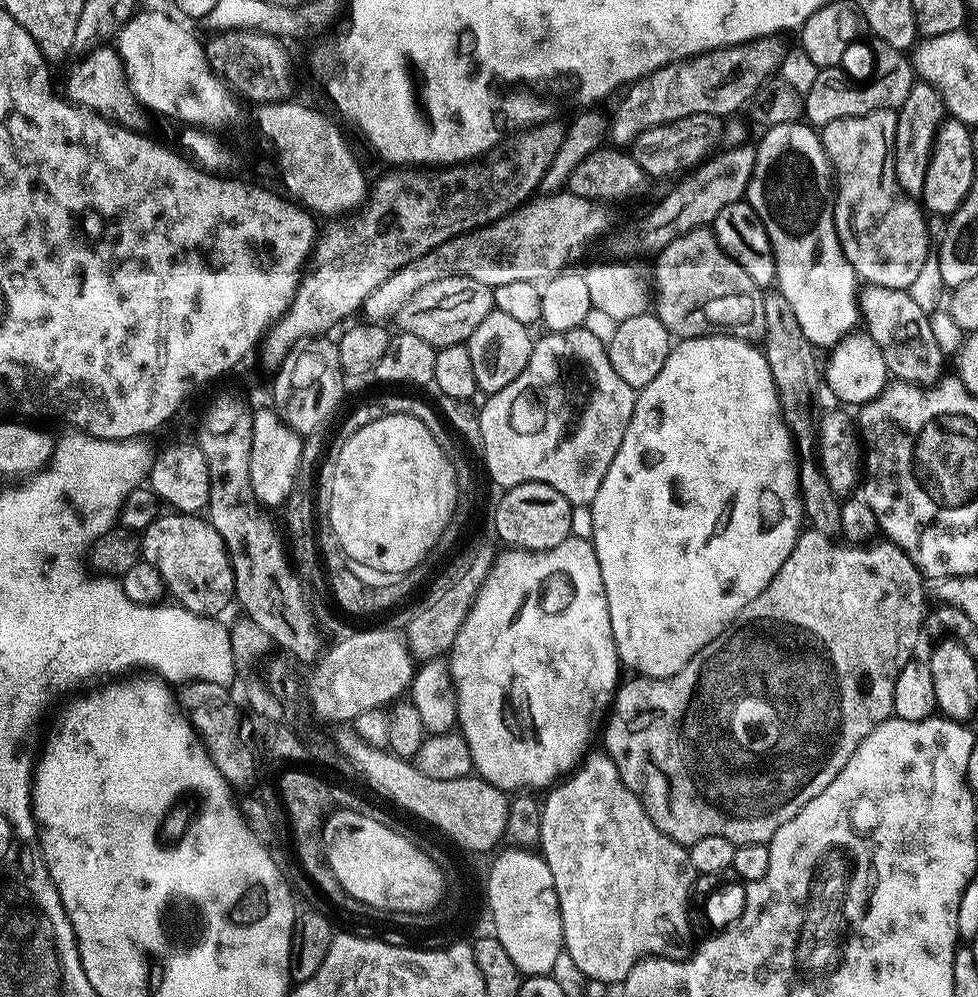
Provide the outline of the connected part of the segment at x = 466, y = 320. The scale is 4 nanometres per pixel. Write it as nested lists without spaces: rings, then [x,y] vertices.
[[[439,276],[422,285],[405,298],[395,309],[394,322],[401,332],[409,332],[430,342],[436,349],[467,342],[478,322],[494,311],[492,289],[474,278],[465,276]]]

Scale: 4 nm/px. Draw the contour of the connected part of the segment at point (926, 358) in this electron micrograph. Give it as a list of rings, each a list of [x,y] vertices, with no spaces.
[[[869,283],[859,289],[858,295],[863,327],[868,336],[878,342],[878,350],[882,350],[882,358],[886,358],[889,373],[908,384],[921,386],[931,386],[941,379],[946,356],[934,340],[929,313],[922,310],[919,299],[902,288]]]

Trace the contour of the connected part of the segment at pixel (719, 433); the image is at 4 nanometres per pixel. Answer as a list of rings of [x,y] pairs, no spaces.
[[[689,336],[681,339],[673,347],[672,353],[666,358],[662,370],[658,370],[658,375],[654,378],[654,382],[650,382],[646,387],[637,391],[636,405],[634,406],[634,414],[630,418],[630,426],[626,426],[626,434],[622,438],[622,446],[618,446],[618,454],[614,454],[614,462],[610,462],[610,470],[606,470],[606,478],[602,478],[602,486],[598,486],[598,494],[594,494],[590,511],[592,511],[592,533],[590,533],[590,539],[594,550],[598,554],[598,566],[602,566],[602,586],[606,586],[606,602],[610,606],[612,637],[620,655],[621,665],[625,669],[633,668],[631,671],[641,676],[673,676],[678,670],[682,670],[682,666],[686,666],[686,662],[690,662],[690,658],[694,658],[694,654],[698,654],[698,650],[702,650],[702,646],[706,646],[714,638],[718,638],[718,634],[722,634],[722,630],[730,627],[736,615],[747,604],[754,602],[754,598],[758,598],[758,594],[762,594],[762,590],[766,590],[766,586],[772,581],[774,574],[778,574],[782,562],[786,562],[786,558],[790,558],[790,550],[794,550],[796,540],[800,537],[802,531],[800,523],[804,524],[806,520],[799,486],[798,452],[794,447],[792,432],[784,421],[774,378],[771,377],[770,366],[767,365],[767,358],[764,356],[763,351],[753,341],[743,340],[737,336]]]

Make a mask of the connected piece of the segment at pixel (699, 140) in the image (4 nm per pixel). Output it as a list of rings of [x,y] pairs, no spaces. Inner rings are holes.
[[[696,113],[693,116],[670,121],[668,124],[655,125],[646,129],[631,145],[630,155],[649,177],[672,176],[675,172],[684,174],[697,167],[717,147],[715,144],[721,143],[721,140],[721,117],[711,116],[708,113]]]

